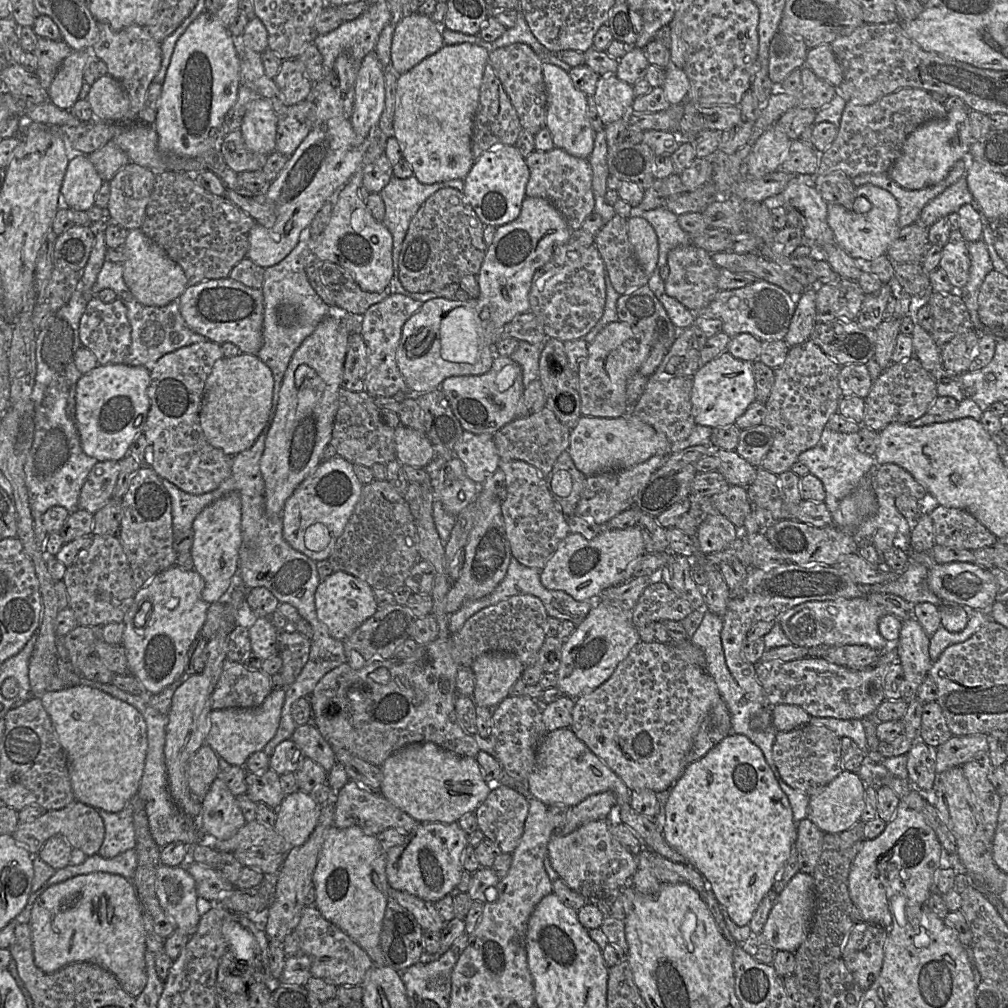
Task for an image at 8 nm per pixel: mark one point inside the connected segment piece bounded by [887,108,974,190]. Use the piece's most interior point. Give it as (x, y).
(929, 152)

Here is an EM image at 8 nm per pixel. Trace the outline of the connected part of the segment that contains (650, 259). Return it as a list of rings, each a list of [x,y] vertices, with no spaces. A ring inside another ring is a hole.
[[[642,217],[627,219],[628,238],[636,260],[647,276],[654,272],[659,258],[657,234],[652,225]]]

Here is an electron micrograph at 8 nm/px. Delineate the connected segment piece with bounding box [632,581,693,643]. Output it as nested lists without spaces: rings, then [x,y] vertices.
[[[663,581],[652,582],[640,595],[632,622],[641,641],[656,641],[654,625],[664,620],[681,621],[693,612],[691,604]]]

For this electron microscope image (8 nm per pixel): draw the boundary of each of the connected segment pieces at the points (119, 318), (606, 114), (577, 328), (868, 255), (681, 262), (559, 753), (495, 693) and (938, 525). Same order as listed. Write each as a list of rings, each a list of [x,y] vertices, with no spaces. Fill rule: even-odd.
[[[93,296],[81,316],[79,338],[82,347],[88,348],[95,355],[99,365],[123,363],[131,345],[131,326],[124,303],[119,298],[104,303]]]
[[[610,74],[599,78],[593,98],[606,126],[627,115],[635,95],[633,85],[620,80],[616,74]]]
[[[565,243],[557,246],[551,259],[534,273],[529,291],[529,310],[540,322],[547,338],[562,342],[584,338],[602,317],[606,301],[605,265],[595,245]]]
[[[871,184],[855,187],[855,199],[858,197],[869,200],[871,209],[868,212],[857,213],[839,204],[827,203],[827,222],[834,233],[836,243],[848,255],[871,262],[887,253],[889,246],[899,233],[899,205],[889,191]]]
[[[693,244],[678,246],[668,253],[667,265],[670,272],[664,280],[665,293],[675,298],[690,311],[698,311],[710,304],[720,292],[718,277],[720,268],[712,260],[712,255]]]
[[[570,728],[547,732],[541,739],[527,788],[531,796],[548,807],[564,804],[573,808],[587,797],[606,791],[616,795],[616,806],[631,804],[632,790]]]
[[[488,652],[472,664],[476,706],[493,709],[509,696],[509,691],[525,670],[522,662],[505,652]]]
[[[933,504],[930,517],[937,545],[976,550],[996,542],[996,536],[965,510]]]

